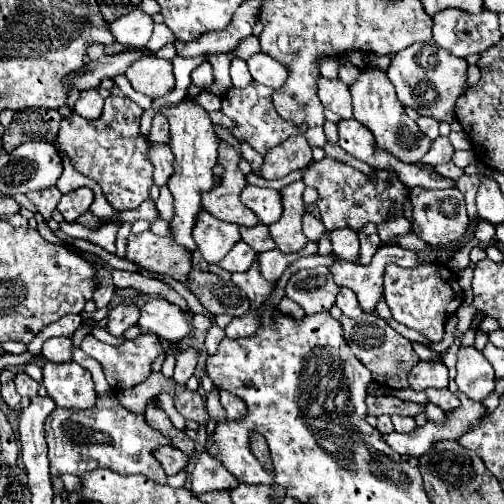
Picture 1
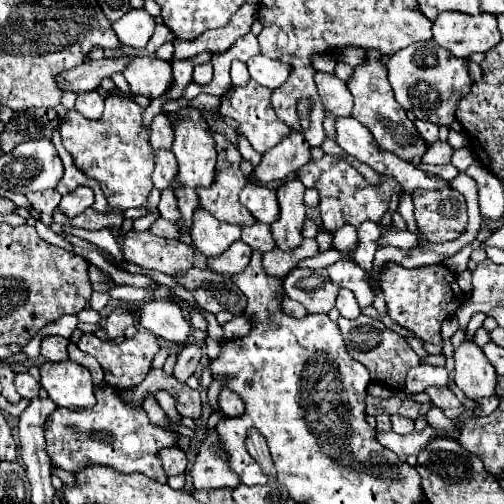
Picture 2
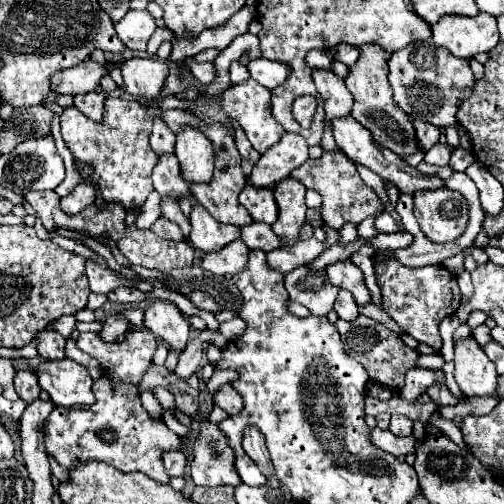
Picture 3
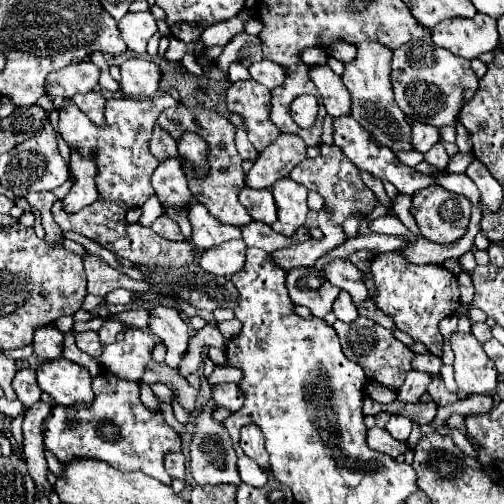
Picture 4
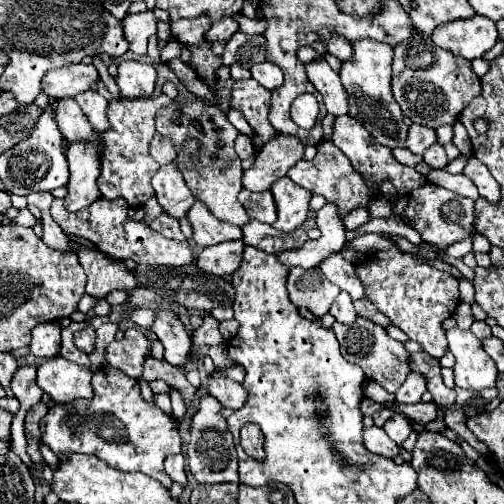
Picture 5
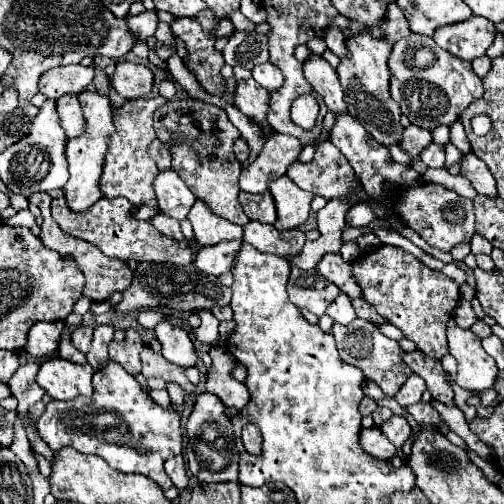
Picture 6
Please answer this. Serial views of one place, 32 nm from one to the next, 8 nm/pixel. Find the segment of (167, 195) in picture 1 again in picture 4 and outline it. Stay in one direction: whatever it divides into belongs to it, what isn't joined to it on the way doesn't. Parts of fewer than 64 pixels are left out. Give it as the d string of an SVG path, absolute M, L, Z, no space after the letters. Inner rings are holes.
M164 208L164 210L165 210L164 213L168 217L170 217L171 219L178 223L182 234L186 237L186 239L189 240L192 234L192 227L188 220L187 214L185 213L184 215L184 213L180 213L179 211L176 211L172 208Z

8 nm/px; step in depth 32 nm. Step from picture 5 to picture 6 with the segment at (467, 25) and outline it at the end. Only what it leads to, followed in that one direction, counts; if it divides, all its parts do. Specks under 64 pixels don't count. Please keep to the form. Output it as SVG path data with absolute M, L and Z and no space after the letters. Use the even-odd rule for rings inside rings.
M472 16L460 24L446 24L444 28L436 30L432 36L434 42L454 54L456 58L472 62L486 54L486 50L494 44L496 26L490 20L480 16Z

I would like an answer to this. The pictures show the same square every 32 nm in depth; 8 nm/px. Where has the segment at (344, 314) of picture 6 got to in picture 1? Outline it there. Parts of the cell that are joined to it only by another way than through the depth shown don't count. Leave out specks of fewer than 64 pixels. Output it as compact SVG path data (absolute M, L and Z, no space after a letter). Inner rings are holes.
M340 288L340 294L336 298L336 306L342 310L342 314L350 318L358 318L362 314L362 308L356 300L356 294L350 288Z

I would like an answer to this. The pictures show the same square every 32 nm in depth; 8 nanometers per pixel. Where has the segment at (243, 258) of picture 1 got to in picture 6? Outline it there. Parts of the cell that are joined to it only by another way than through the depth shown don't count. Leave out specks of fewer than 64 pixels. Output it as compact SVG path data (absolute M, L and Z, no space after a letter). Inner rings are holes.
M232 240L232 242L220 242L214 246L200 248L200 252L194 258L194 266L198 266L200 272L220 276L224 272L232 270L232 260L236 260L236 252L240 252L242 242Z

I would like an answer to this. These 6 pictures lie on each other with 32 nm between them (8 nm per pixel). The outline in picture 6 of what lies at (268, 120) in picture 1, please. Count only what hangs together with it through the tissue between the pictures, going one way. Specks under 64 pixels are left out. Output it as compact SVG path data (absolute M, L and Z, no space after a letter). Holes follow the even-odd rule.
M238 80L236 92L234 92L234 106L246 114L260 130L264 136L274 134L272 128L268 128L268 102L270 102L270 92L256 84L256 80Z

